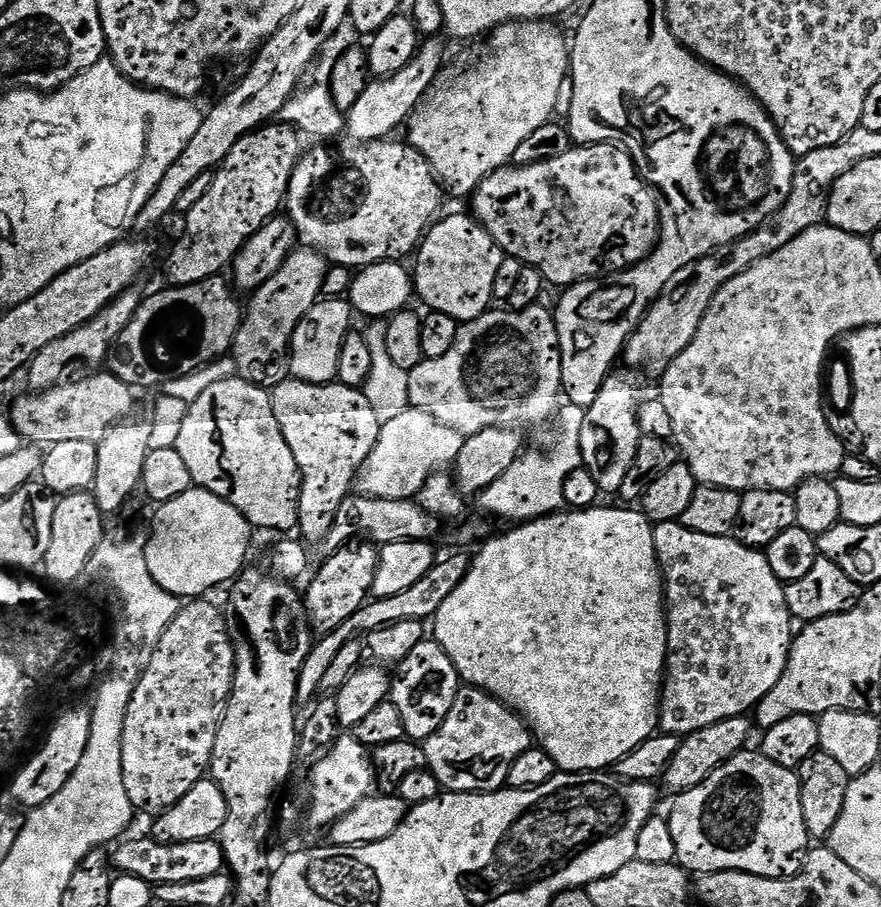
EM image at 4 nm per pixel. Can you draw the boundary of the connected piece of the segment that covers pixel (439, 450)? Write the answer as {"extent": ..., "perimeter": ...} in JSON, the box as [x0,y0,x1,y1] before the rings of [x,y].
{"extent":[355,406,465,500],"perimeter":[[[410,406],[398,418],[390,418],[390,422],[380,425],[378,442],[370,450],[370,458],[360,467],[355,491],[374,498],[411,500],[422,490],[426,478],[455,465],[465,439],[461,432],[446,426],[426,410]]]}

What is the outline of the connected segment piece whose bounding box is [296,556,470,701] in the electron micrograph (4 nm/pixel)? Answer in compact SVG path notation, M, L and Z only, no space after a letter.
M448 556L437 559L436 565L426 574L422 574L422 578L418 578L418 582L414 582L414 586L410 586L410 590L402 590L402 594L394 594L390 598L369 599L368 603L363 604L354 615L346 618L346 622L342 622L342 626L338 626L338 630L330 630L330 634L320 636L312 645L312 652L306 658L306 662L300 671L300 681L296 687L297 697L301 701L315 701L316 695L322 692L322 676L326 674L326 669L330 666L330 662L338 655L338 650L342 650L342 646L346 646L346 642L357 639L358 634L367 634L385 628L387 624L394 622L402 622L403 620L422 620L431 621L436 615L436 611L442 606L442 602L446 602L446 598L450 598L450 594L454 594L454 590L458 590L458 586L466 578L470 567L469 557L464 556Z

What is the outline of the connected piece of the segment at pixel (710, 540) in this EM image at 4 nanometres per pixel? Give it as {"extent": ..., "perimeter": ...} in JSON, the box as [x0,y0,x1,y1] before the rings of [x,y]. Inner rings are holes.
{"extent":[652,520,794,738],"perimeter":[[[675,520],[655,525],[652,533],[654,534],[656,560],[658,563],[664,560],[660,565],[660,571],[664,577],[664,598],[668,617],[668,662],[660,694],[660,723],[658,728],[661,732],[669,732],[672,736],[683,738],[694,734],[694,730],[706,730],[706,726],[714,726],[714,722],[722,722],[726,718],[751,713],[756,704],[762,702],[762,698],[766,698],[766,694],[770,694],[770,690],[774,690],[778,678],[782,678],[782,670],[786,670],[786,662],[792,649],[794,617],[786,606],[784,584],[774,574],[774,570],[770,570],[768,557],[761,549],[747,548],[741,540],[732,536],[698,534],[687,528],[683,522]]]}

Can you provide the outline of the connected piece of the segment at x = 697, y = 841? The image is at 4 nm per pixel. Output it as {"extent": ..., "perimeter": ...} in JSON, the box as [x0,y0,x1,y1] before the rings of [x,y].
{"extent":[666,750,810,880],"perimeter":[[[745,750],[730,758],[730,762],[718,766],[702,786],[686,790],[686,794],[675,797],[671,803],[672,813],[667,813],[666,819],[674,837],[675,863],[689,874],[745,872],[783,880],[785,876],[796,876],[806,863],[810,837],[802,818],[800,777],[793,769],[770,762],[770,758],[758,750]]]}

